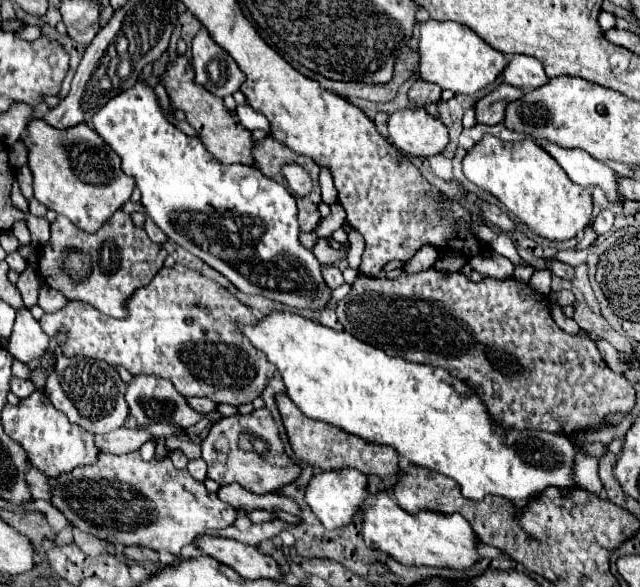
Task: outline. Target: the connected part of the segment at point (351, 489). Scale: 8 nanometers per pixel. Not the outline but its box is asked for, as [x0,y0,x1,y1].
[303,470,367,530]

